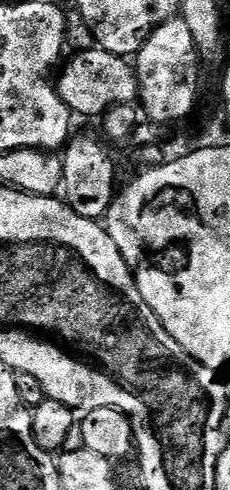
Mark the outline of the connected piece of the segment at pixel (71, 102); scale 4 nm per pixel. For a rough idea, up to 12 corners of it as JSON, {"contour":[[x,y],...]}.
{"contour":[[68,57],[57,89],[72,115],[98,119],[138,99],[127,58]]}

